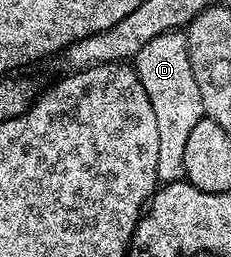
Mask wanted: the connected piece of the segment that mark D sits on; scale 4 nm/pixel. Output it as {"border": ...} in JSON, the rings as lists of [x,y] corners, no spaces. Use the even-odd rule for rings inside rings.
{"border":[[[172,30],[153,37],[135,56],[133,66],[141,85],[145,85],[145,93],[149,93],[153,114],[157,116],[159,183],[182,183],[187,177],[185,145],[189,145],[189,132],[197,121],[205,118],[201,89],[197,89],[197,77],[193,77],[193,69],[189,65],[186,34]]]}

